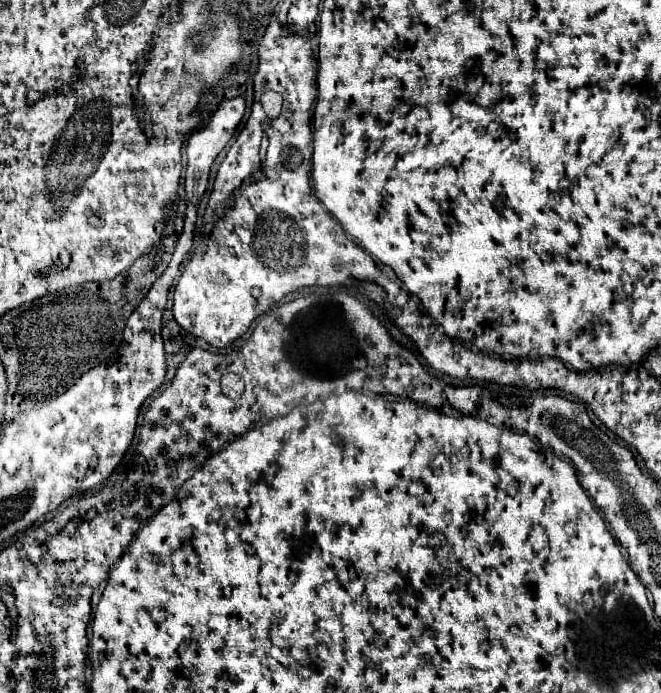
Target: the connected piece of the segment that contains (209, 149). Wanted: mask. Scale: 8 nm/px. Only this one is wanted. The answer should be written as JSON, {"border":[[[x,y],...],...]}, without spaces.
{"border":[[[231,98],[231,100],[223,100],[217,108],[217,112],[209,118],[209,122],[199,128],[197,132],[191,134],[189,144],[187,144],[187,170],[185,170],[185,190],[187,190],[187,198],[189,198],[189,212],[187,212],[187,224],[185,230],[179,238],[193,238],[193,228],[195,228],[195,208],[197,202],[203,198],[207,184],[209,184],[209,170],[213,160],[217,158],[217,154],[227,146],[227,142],[231,140],[231,136],[235,134],[241,118],[245,114],[245,100],[243,98]]]}

